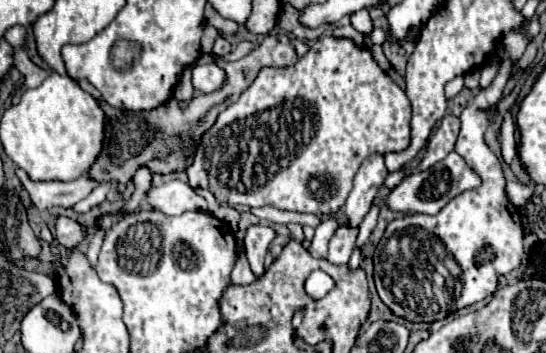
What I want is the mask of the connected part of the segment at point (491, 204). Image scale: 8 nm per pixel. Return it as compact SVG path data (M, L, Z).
M504 60L500 64L500 72L494 78L494 82L490 84L490 88L478 92L476 98L472 100L472 104L460 116L462 128L460 128L460 136L456 142L456 152L482 178L482 184L478 188L466 190L466 192L458 194L456 198L452 198L436 216L408 214L408 216L396 218L394 222L387 225L383 238L375 250L374 270L382 270L382 276L374 276L378 296L392 310L392 314L396 314L408 322L426 322L424 300L420 300L420 296L412 296L412 292L408 292L408 288L404 288L404 284L396 284L396 288L388 288L388 284L384 284L382 264L376 262L378 248L382 250L386 241L396 230L418 226L418 228L424 228L426 232L432 232L434 236L440 236L440 240L444 240L444 246L448 248L448 252L452 252L452 256L456 258L456 262L460 264L462 270L460 277L463 286L460 300L456 302L456 308L466 308L466 306L472 306L476 302L482 302L484 298L494 294L500 276L506 276L508 272L512 272L520 266L520 260L524 254L522 218L520 218L518 208L514 204L510 204L510 200L506 198L506 190L504 190L506 184L504 184L500 160L494 156L494 152L484 142L484 130L486 130L488 120L492 116L492 108L502 98L502 90L510 78L510 70L512 70L512 62Z

